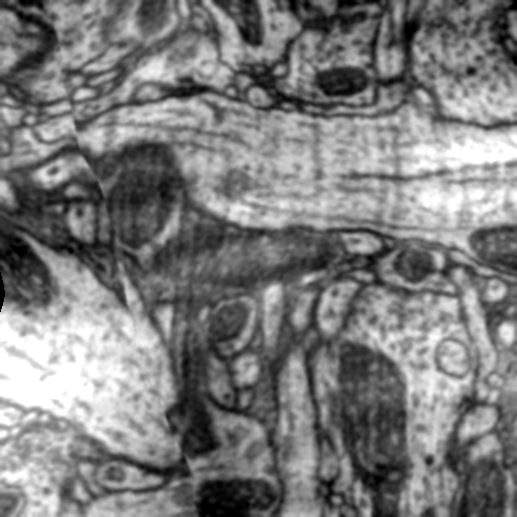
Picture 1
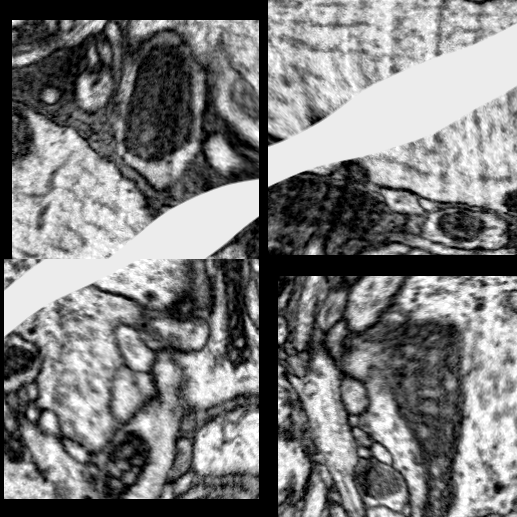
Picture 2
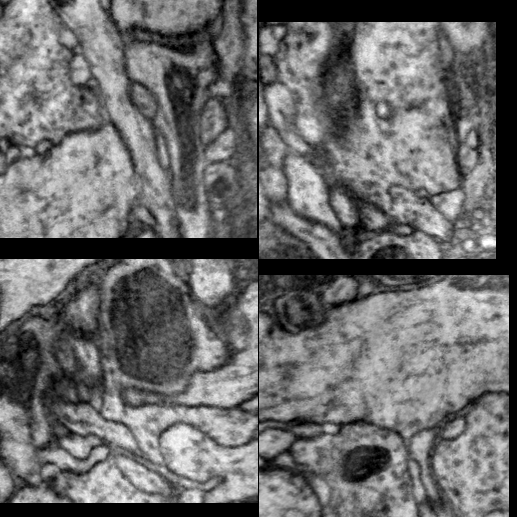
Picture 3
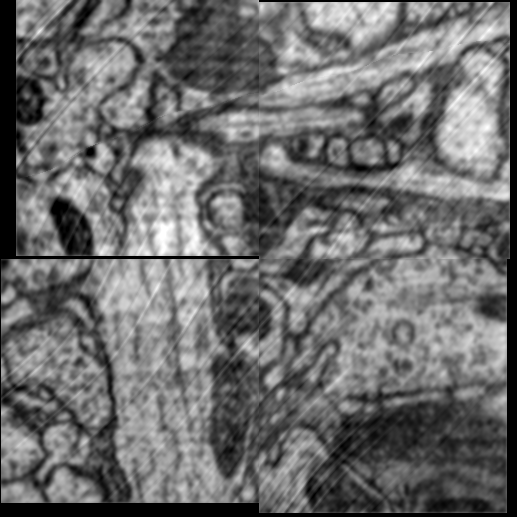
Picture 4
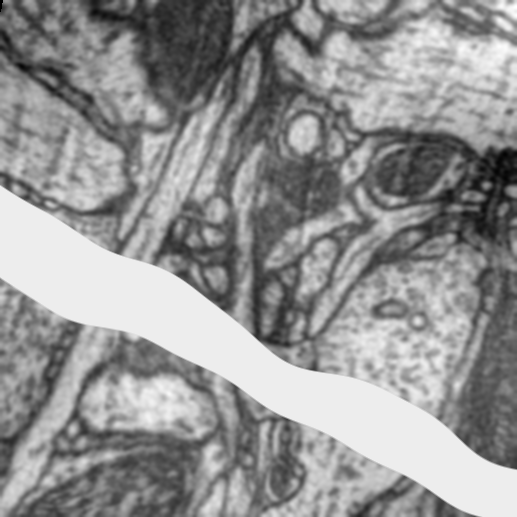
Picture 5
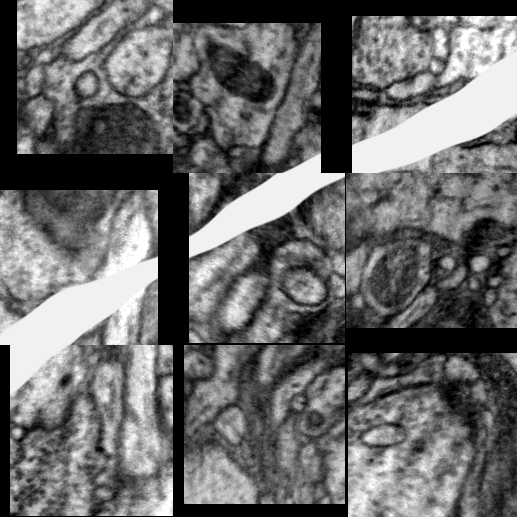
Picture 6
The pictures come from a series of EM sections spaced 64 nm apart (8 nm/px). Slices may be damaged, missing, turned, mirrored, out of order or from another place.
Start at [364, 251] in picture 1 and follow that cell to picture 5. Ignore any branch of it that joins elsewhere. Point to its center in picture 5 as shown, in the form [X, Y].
[335, 146]

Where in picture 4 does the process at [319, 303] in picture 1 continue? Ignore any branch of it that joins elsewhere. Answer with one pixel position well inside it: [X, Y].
[333, 249]

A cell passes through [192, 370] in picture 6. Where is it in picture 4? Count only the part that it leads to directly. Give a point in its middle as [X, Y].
[337, 150]

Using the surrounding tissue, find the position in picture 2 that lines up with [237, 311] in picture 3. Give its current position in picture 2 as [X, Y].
[250, 120]

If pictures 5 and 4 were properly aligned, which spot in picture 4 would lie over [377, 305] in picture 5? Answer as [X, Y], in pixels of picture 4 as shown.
[385, 295]

